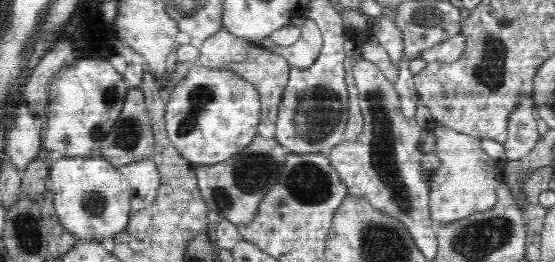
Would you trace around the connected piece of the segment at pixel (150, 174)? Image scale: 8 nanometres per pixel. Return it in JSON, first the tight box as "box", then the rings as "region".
{"box":[118,158,160,212],"region":[[[151,158],[132,162],[118,168],[133,190],[130,202],[133,212],[147,209],[153,204],[160,181],[160,172]]]}

